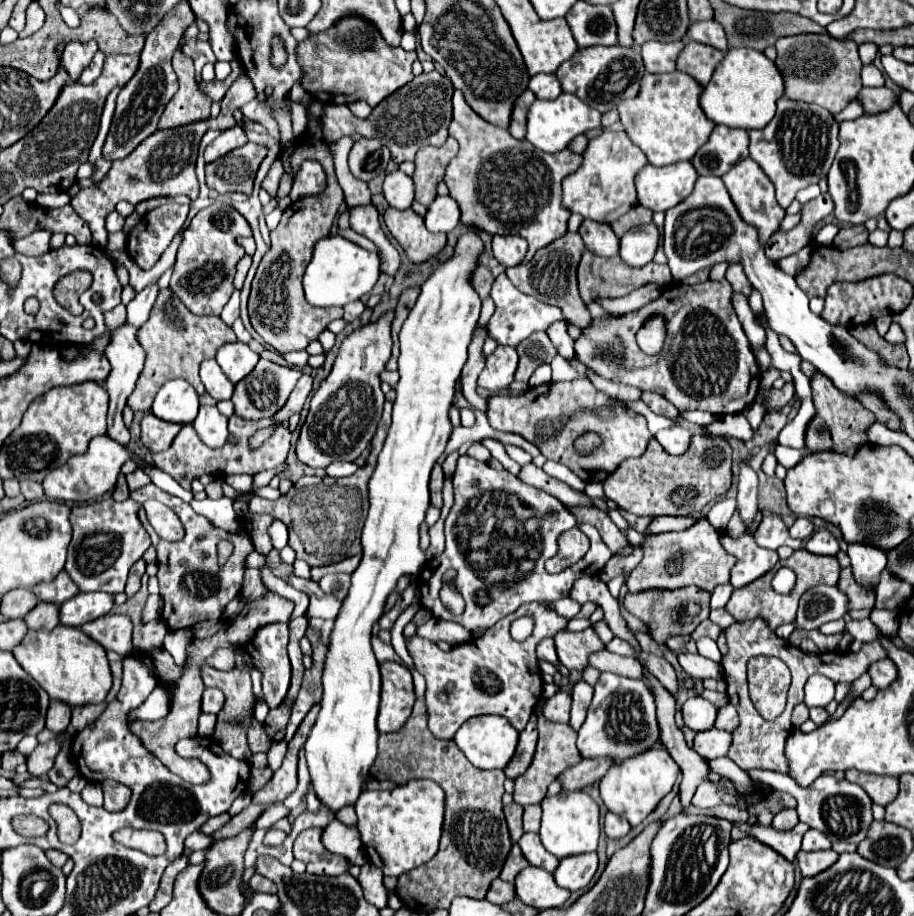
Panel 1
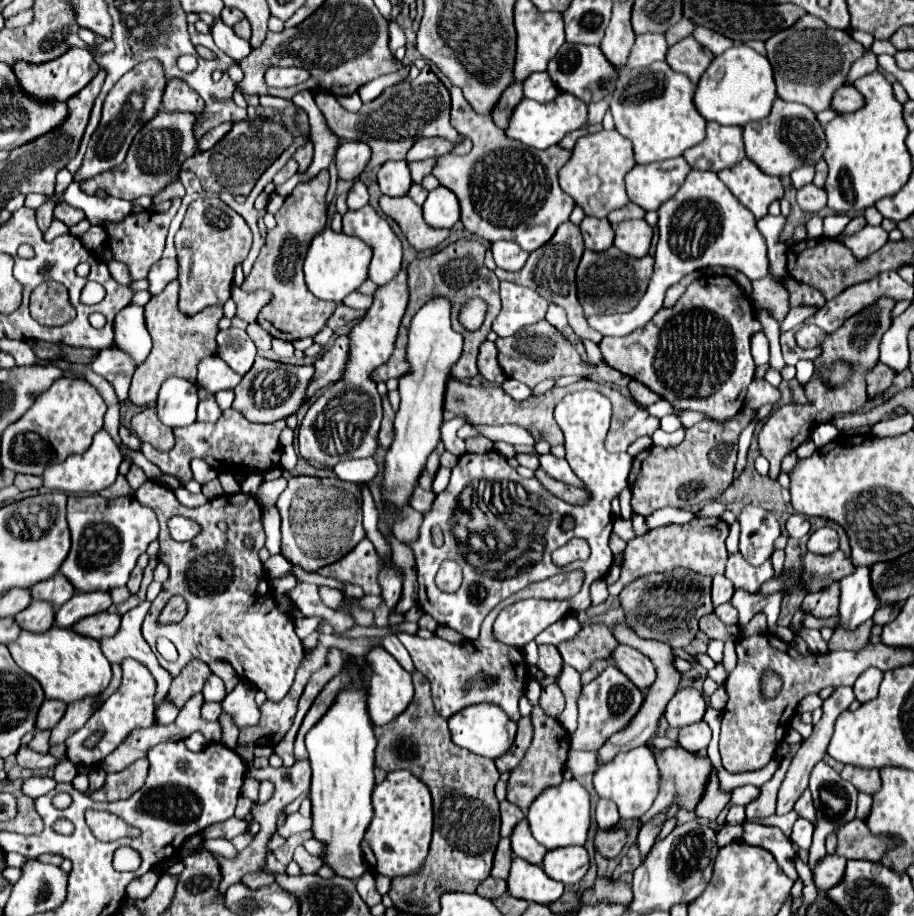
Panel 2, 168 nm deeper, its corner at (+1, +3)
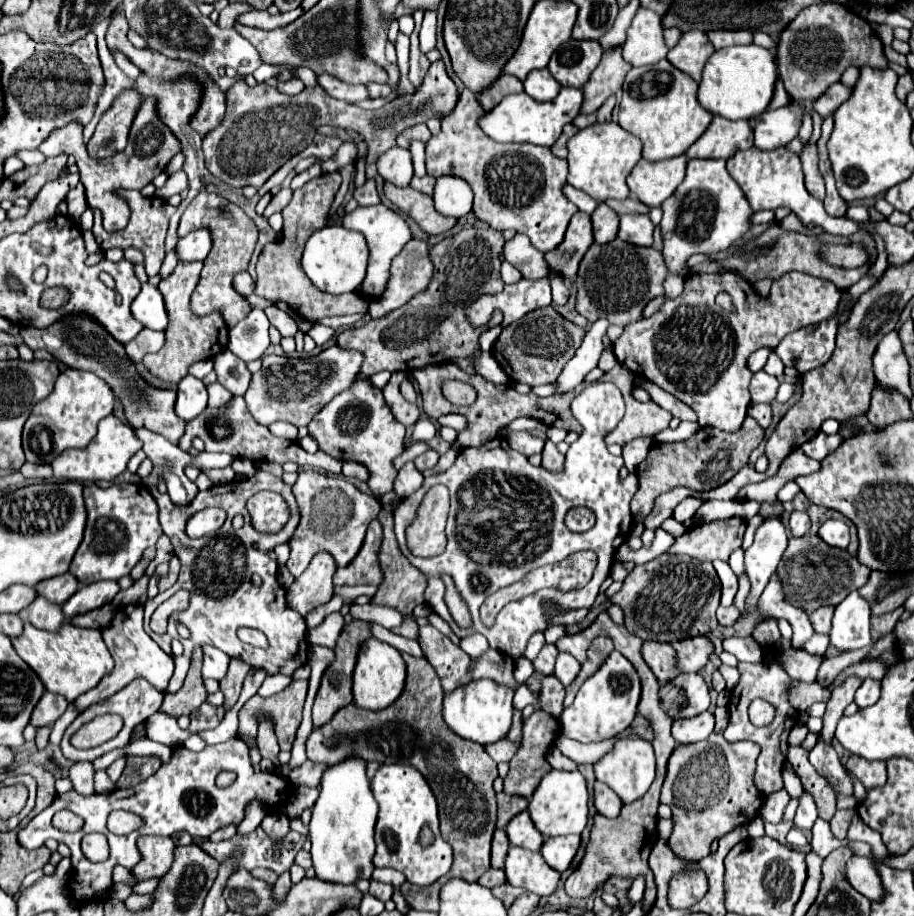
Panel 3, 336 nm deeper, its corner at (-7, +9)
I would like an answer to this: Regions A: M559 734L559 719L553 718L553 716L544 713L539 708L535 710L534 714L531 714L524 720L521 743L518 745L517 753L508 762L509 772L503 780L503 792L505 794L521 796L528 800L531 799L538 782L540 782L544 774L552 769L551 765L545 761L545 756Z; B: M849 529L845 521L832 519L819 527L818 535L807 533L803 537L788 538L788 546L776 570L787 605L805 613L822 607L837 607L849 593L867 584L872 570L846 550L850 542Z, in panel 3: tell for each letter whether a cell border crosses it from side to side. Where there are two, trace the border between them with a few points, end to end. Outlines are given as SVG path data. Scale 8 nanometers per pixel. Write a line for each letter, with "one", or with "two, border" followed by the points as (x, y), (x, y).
A: one
B: two, border (818, 534), (830, 545), (845, 549)

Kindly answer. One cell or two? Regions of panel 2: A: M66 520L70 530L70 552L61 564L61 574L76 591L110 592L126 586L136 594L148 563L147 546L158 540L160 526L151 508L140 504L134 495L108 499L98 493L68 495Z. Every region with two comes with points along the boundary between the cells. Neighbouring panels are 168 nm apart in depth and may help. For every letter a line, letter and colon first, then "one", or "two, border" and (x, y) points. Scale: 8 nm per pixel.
A: two, border (144, 553), (136, 560), (126, 585)

